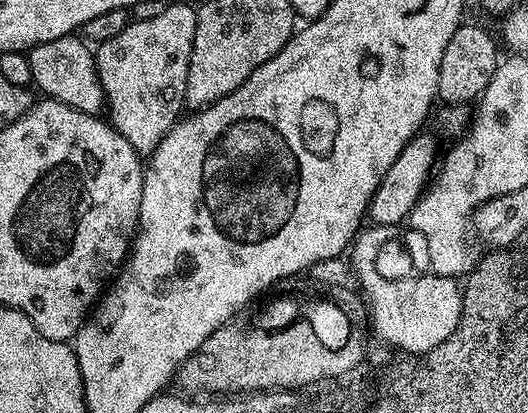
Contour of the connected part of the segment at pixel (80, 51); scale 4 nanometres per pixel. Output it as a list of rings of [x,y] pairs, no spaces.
[[[79,35],[54,38],[54,42],[42,42],[29,48],[26,55],[30,62],[32,84],[40,87],[47,99],[93,114],[105,107],[104,91],[96,73],[96,57],[93,49]]]

